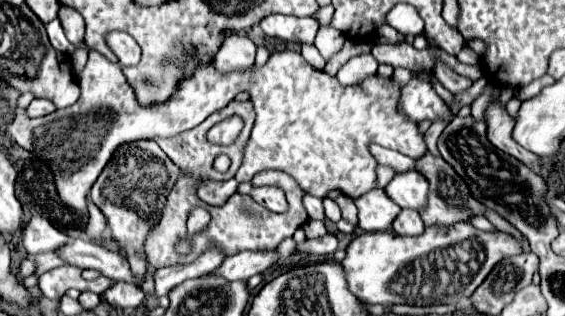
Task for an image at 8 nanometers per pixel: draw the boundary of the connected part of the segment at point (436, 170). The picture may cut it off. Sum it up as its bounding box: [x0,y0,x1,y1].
[415,151,485,225]

